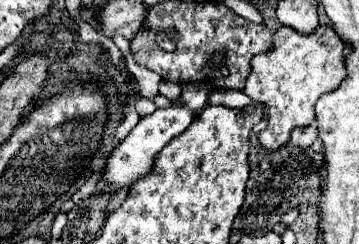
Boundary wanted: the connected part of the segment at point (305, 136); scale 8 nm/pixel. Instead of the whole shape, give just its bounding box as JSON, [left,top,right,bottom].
[290,124,318,146]

